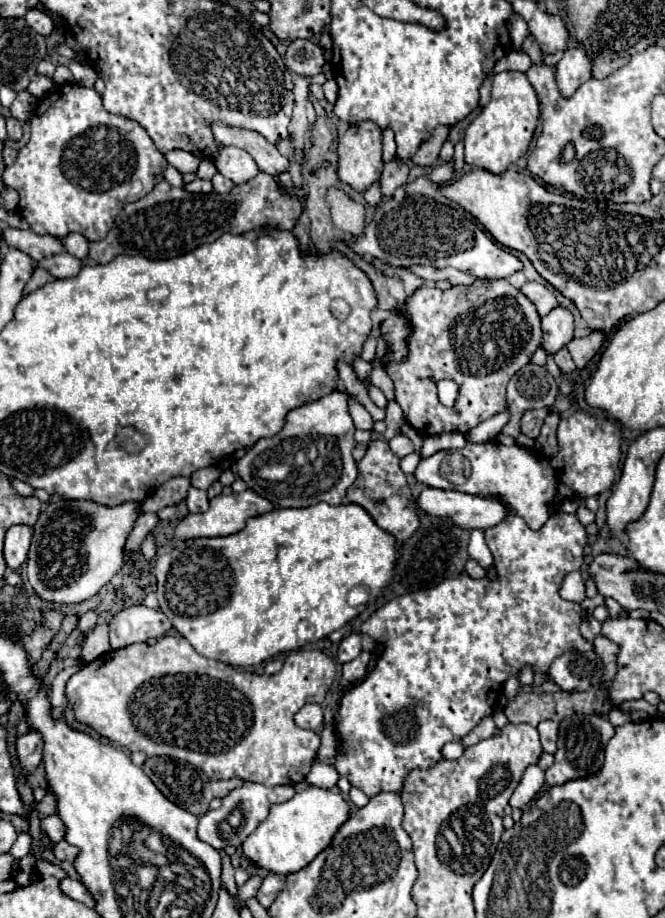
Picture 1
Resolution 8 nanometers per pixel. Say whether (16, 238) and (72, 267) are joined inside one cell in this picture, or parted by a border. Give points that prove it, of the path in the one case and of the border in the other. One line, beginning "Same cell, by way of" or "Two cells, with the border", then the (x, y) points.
Two cells, with the border (36, 263), (38, 261), (41, 261), (42, 259), (50, 258), (54, 255), (59, 255), (60, 253), (63, 253), (65, 250)

